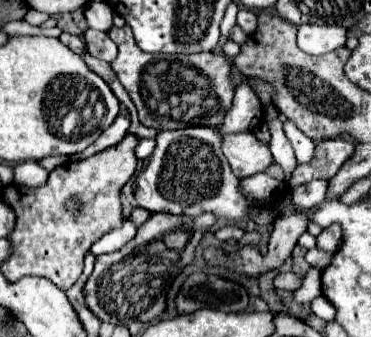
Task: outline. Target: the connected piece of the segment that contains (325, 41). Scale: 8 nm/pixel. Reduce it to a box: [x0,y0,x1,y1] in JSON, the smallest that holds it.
[297,24,347,54]

